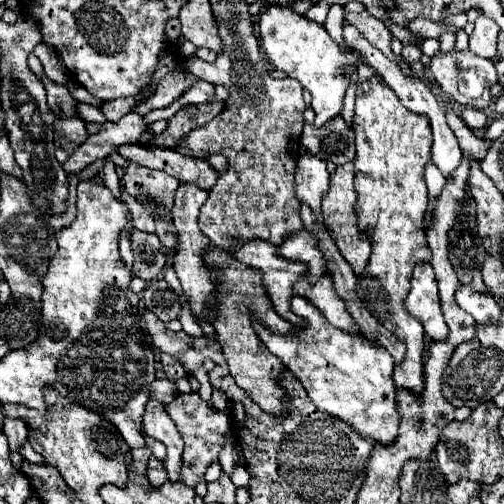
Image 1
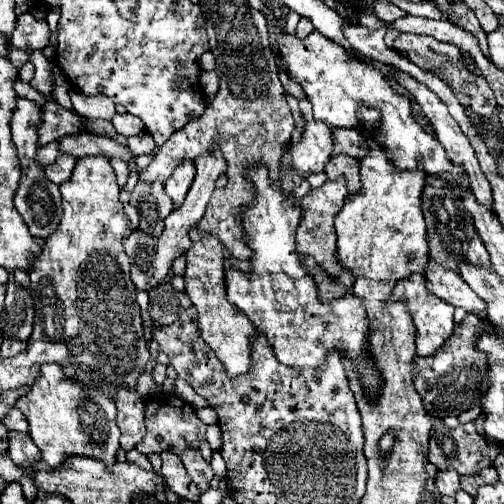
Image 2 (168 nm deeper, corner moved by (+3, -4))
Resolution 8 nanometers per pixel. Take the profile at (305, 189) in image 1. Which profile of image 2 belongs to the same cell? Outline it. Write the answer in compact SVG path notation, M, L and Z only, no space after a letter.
M300 100L300 112L304 118L304 132L298 144L292 144L292 164L302 174L324 172L324 164L332 154L332 128L312 118L312 104Z

